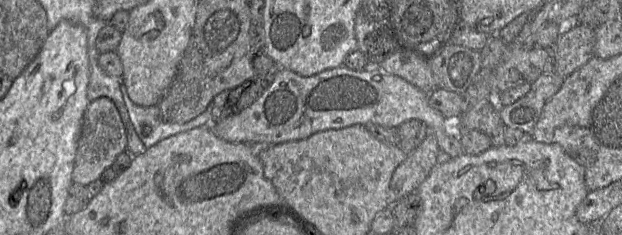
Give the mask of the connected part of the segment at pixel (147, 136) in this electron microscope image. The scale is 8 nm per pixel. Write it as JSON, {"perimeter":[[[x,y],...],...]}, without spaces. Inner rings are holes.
{"perimeter":[[[123,78],[121,79],[121,90],[130,115],[130,119],[138,136],[146,148],[149,148],[161,140],[178,133],[204,125],[211,125],[213,123],[213,116],[210,105],[206,111],[188,122],[165,122],[160,118],[160,110],[158,106],[153,105],[145,107],[137,105],[132,101],[128,94]]]}

